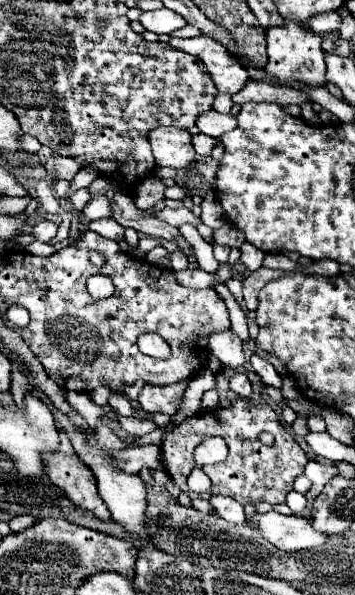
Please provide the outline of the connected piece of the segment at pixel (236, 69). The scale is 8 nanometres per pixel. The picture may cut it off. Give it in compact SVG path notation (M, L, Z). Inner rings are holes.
M198 35L194 39L174 39L172 37L170 43L186 53L200 57L206 63L208 73L220 93L234 95L246 85L248 71L214 39L206 35Z

